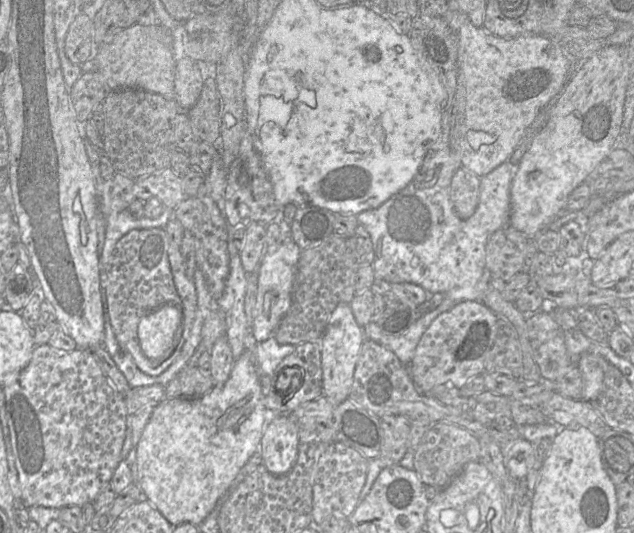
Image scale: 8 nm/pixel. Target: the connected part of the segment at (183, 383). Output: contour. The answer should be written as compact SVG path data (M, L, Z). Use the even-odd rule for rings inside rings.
M186 366L165 386L165 398L201 397L215 386L210 372L204 372L198 366Z

